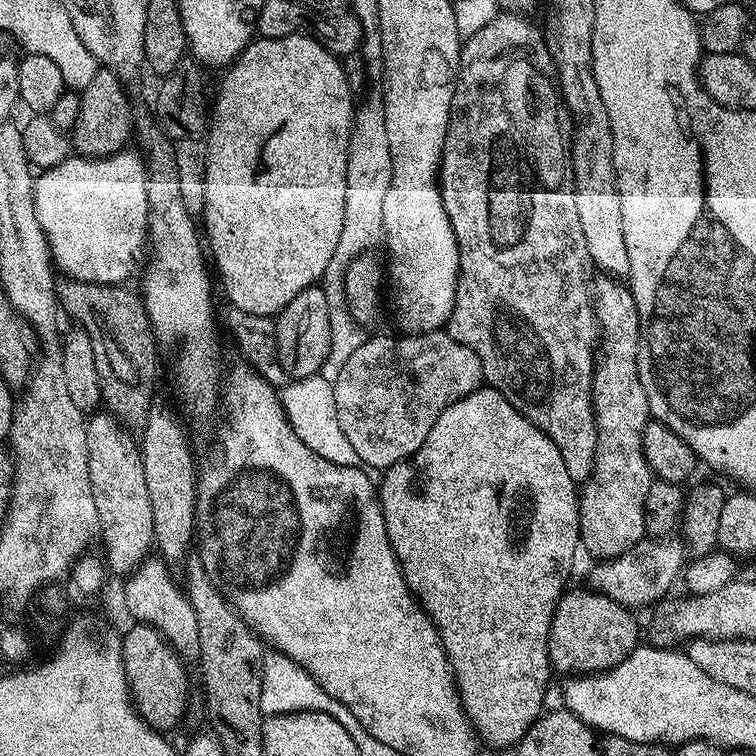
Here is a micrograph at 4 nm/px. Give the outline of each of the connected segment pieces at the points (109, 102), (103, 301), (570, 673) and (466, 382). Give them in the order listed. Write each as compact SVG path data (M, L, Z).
M101 70L94 74L94 82L86 86L80 92L80 109L78 110L78 122L71 129L70 140L75 151L82 156L98 157L112 156L115 152L125 151L128 139L132 136L132 104L128 101L128 92L125 81L110 71Z
M67 278L61 279L56 285L56 298L59 307L69 316L70 319L76 320L75 322L79 327L83 328L84 333L90 338L90 342L94 346L94 358L100 364L98 366L98 378L100 379L100 399L102 401L103 407L107 409L111 415L115 416L125 428L129 430L140 430L143 429L144 423L148 421L148 415L152 409L154 401L157 399L156 396L156 347L158 347L158 341L156 339L156 334L152 330L152 323L150 318L146 314L144 309L144 301L139 295L136 296L131 292L131 287L121 286L119 284L87 284L81 280L69 280Z
M584 586L574 589L573 592L572 589L565 591L556 604L554 618L550 622L548 661L557 673L565 672L563 675L568 678L608 672L611 668L618 667L642 640L642 628L636 625L636 620L632 616L635 615L629 609L614 602L610 597L603 596L601 592L593 592Z
M447 331L399 335L365 339L358 350L354 350L350 358L346 358L342 374L338 374L338 378L332 383L334 406L338 406L338 423L341 424L350 446L354 446L354 454L358 454L360 464L368 470L387 470L398 462L409 460L426 442L426 434L434 430L438 414L475 392L484 379L478 354L462 346L462 342L454 342Z

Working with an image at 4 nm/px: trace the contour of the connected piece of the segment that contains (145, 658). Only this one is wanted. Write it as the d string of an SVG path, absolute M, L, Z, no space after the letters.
M139 622L131 625L133 628L129 632L125 631L122 636L122 662L126 670L128 679L128 691L132 694L132 702L136 706L140 717L161 734L172 734L172 731L180 724L180 719L184 716L184 711L188 708L188 672L185 661L179 652L166 642L164 635L152 628L148 624Z

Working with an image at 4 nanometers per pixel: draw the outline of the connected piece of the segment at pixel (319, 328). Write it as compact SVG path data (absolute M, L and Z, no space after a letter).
M313 286L302 290L294 302L290 302L275 317L277 336L277 361L288 378L301 380L317 375L330 354L330 310L323 287Z

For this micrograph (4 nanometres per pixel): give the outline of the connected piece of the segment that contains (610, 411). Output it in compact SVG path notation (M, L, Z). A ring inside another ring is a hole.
M600 278L604 280L595 281L594 284L594 303L596 306L596 320L600 323L602 329L602 339L599 341L598 348L602 355L596 361L596 372L592 376L592 408L596 411L596 453L594 454L594 466L592 467L592 474L590 482L583 485L582 491L578 496L578 503L580 505L580 544L589 552L590 555L596 556L597 561L613 560L616 556L626 554L639 540L645 539L646 521L644 518L644 503L646 502L646 493L649 492L650 486L654 479L652 472L648 469L646 458L642 454L642 430L646 430L650 419L648 410L648 403L646 402L646 390L642 390L642 382L638 374L637 356L640 355L640 315L636 309L636 303L632 297L631 289L626 286L619 288L617 281L612 278Z

